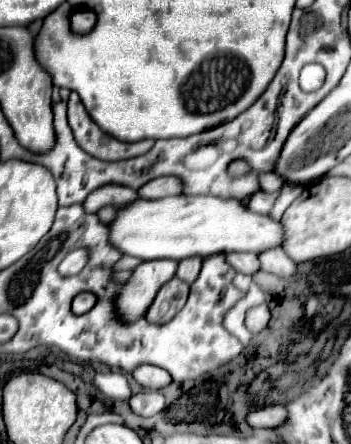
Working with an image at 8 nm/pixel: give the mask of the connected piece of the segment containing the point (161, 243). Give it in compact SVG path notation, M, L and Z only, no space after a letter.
M167 196L159 200L137 198L109 222L109 242L123 254L153 260L173 258L185 260L189 256L213 256L221 252L253 252L261 254L269 248L283 248L281 222L267 220L267 216L251 214L241 208L237 200L221 200L215 196Z

